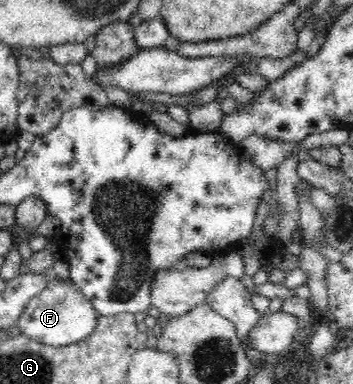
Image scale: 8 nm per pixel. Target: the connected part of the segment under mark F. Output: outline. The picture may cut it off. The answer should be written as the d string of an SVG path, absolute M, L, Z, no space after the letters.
M53 277L51 282L36 298L32 298L18 318L20 334L40 341L48 346L68 346L86 338L96 327L99 314L93 304L72 283L72 279L62 281Z

